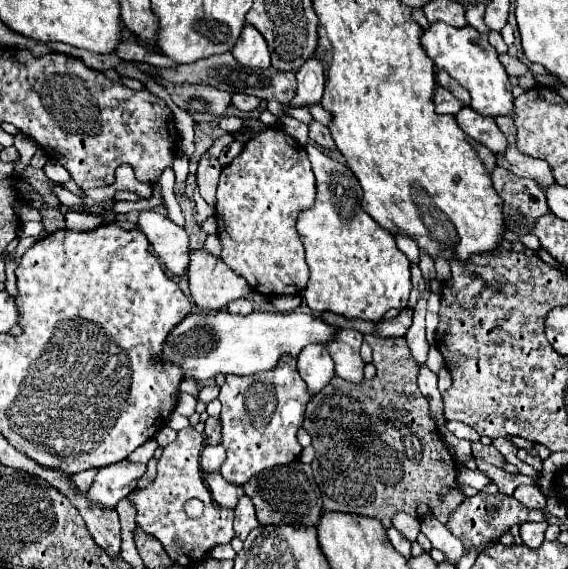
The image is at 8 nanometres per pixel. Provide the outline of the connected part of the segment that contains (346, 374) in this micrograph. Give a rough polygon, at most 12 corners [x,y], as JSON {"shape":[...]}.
{"shape":[[335,329],[327,351],[335,373],[347,381],[363,379],[355,329]]}

